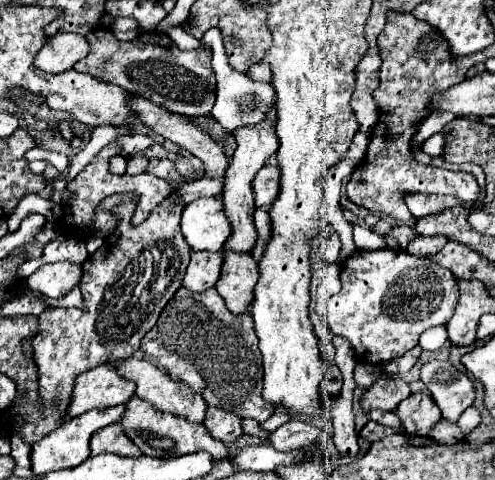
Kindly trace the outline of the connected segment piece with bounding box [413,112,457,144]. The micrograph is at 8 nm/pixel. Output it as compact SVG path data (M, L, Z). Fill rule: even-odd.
M433 112L433 114L429 114L421 122L421 128L417 130L417 136L413 136L413 144L425 142L429 136L441 132L441 128L445 128L445 124L449 124L455 118L457 118L457 114L451 114L451 112Z

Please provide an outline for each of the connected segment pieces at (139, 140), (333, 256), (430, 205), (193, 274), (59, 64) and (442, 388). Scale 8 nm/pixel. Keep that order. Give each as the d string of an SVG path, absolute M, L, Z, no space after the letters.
M133 134L133 136L121 136L117 142L123 148L123 156L131 156L131 154L139 154L147 150L153 144L153 138L143 134Z
M331 232L331 238L329 238L329 240L323 240L323 244L319 246L319 250L317 250L317 260L335 264L335 262L337 262L337 256L339 256L339 248L341 248L339 234L337 234L337 232Z
M417 194L417 196L405 196L405 202L411 210L411 214L419 220L425 218L427 214L437 214L447 210L453 204L459 204L459 200L451 198L451 196L425 196L425 194Z
M191 252L191 262L183 286L193 292L203 292L215 286L221 274L223 254L221 252Z
M57 34L49 38L45 48L39 52L35 64L45 72L57 74L71 70L87 54L89 54L87 38L79 34Z
M433 360L423 364L421 380L447 420L459 420L459 416L475 402L475 382L467 372L453 368L451 362Z

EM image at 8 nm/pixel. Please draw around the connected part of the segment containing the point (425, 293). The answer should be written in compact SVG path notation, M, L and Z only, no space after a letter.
M357 250L341 270L341 292L329 300L329 326L333 334L351 342L359 362L385 364L419 344L423 330L447 324L459 300L453 272L429 258L407 252Z

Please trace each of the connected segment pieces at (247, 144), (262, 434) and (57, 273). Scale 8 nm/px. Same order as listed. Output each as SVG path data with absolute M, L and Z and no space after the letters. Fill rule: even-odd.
M269 112L267 118L255 126L245 126L245 128L235 130L235 138L237 138L239 146L237 146L237 150L229 162L229 168L225 172L227 184L225 184L225 192L223 192L223 206L225 206L225 214L229 216L229 220L233 224L233 236L229 236L223 250L231 250L231 252L239 252L239 254L251 254L255 244L257 244L257 230L253 224L255 202L253 202L251 182L253 182L253 176L265 166L267 158L271 154L275 154L279 148L279 140L275 136L273 112Z
M245 418L245 420L243 420L243 428L245 428L245 434L247 434L247 436L255 436L255 438L259 438L259 440L263 440L263 442L267 442L267 438L269 438L269 432L263 430L257 420Z
M55 262L55 264L45 264L37 272L33 272L27 278L27 286L43 296L59 298L71 292L75 284L81 280L81 276L83 276L81 264Z

